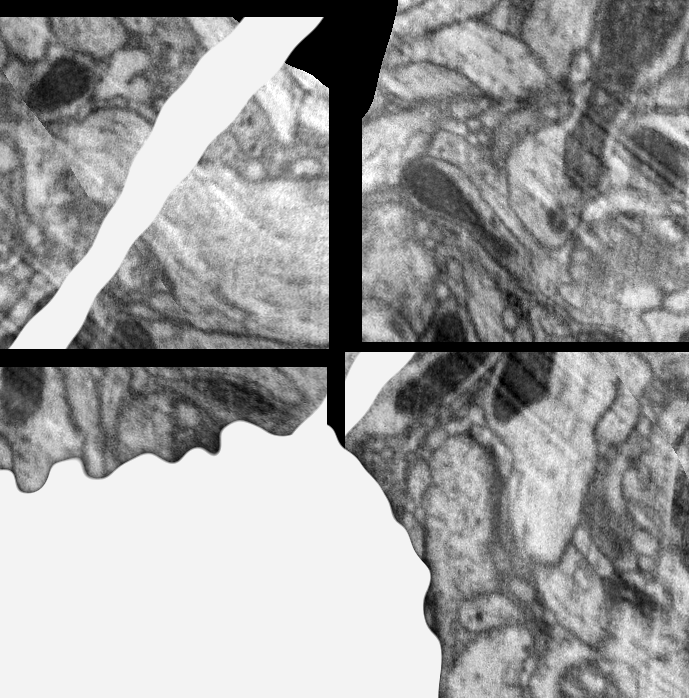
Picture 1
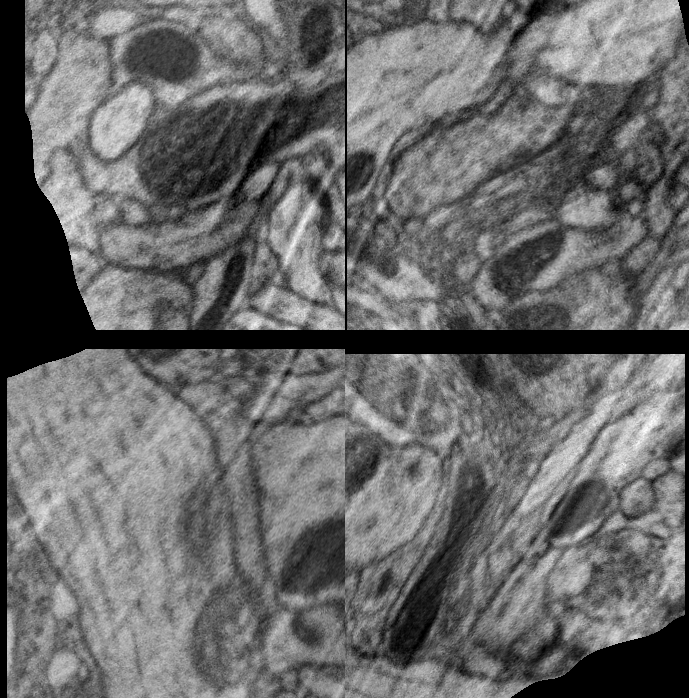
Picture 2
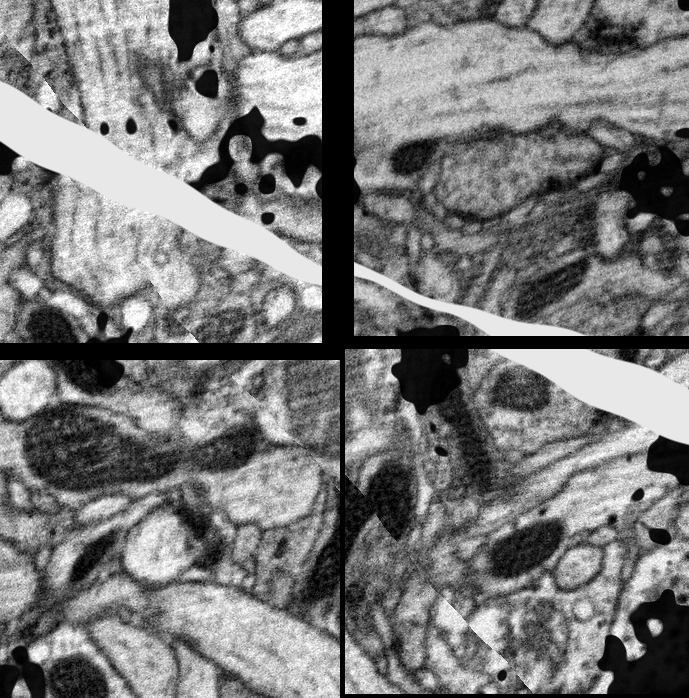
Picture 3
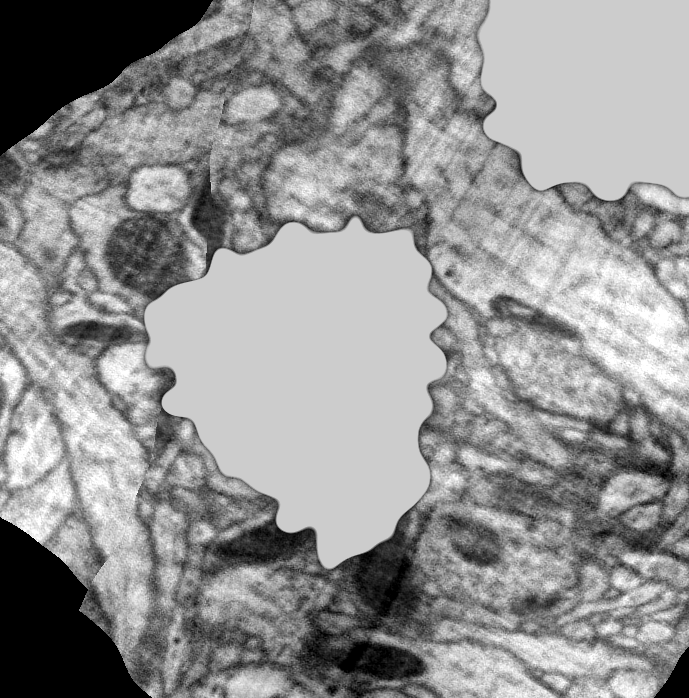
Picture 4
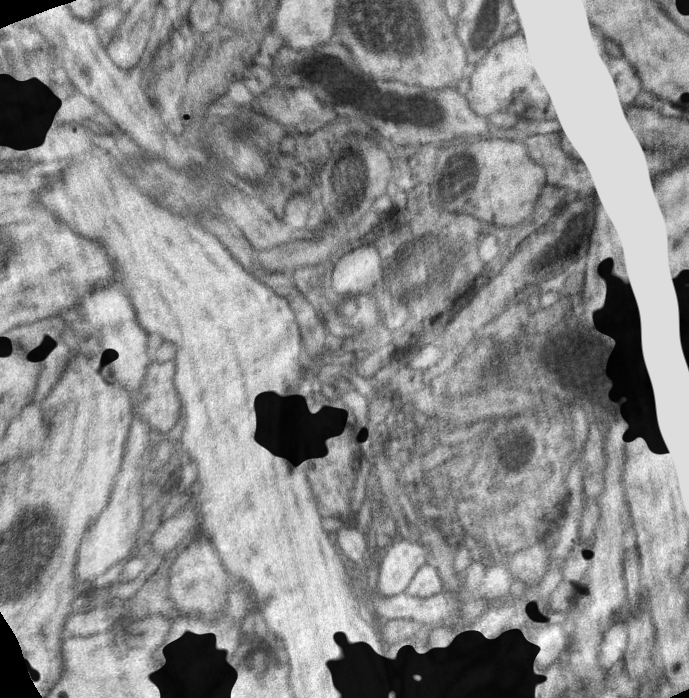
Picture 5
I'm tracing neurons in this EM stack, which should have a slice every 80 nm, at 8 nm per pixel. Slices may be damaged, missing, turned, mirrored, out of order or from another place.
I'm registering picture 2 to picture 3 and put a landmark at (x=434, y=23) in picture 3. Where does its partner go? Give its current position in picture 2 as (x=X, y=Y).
(x=373, y=32)

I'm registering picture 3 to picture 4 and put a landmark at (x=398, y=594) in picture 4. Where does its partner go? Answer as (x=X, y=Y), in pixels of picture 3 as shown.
(x=509, y=481)

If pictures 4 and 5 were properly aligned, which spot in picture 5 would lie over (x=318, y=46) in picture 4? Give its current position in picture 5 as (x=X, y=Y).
(x=103, y=121)

